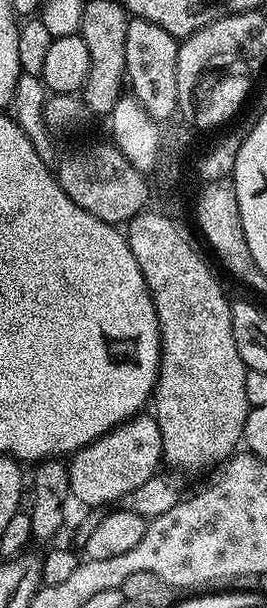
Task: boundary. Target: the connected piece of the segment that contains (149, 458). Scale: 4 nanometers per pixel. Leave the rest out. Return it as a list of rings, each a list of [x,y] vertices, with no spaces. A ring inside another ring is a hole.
[[[150,412],[135,414],[92,444],[77,450],[69,459],[70,497],[75,503],[90,506],[86,508],[109,507],[159,473],[161,462],[162,441],[157,420]]]

